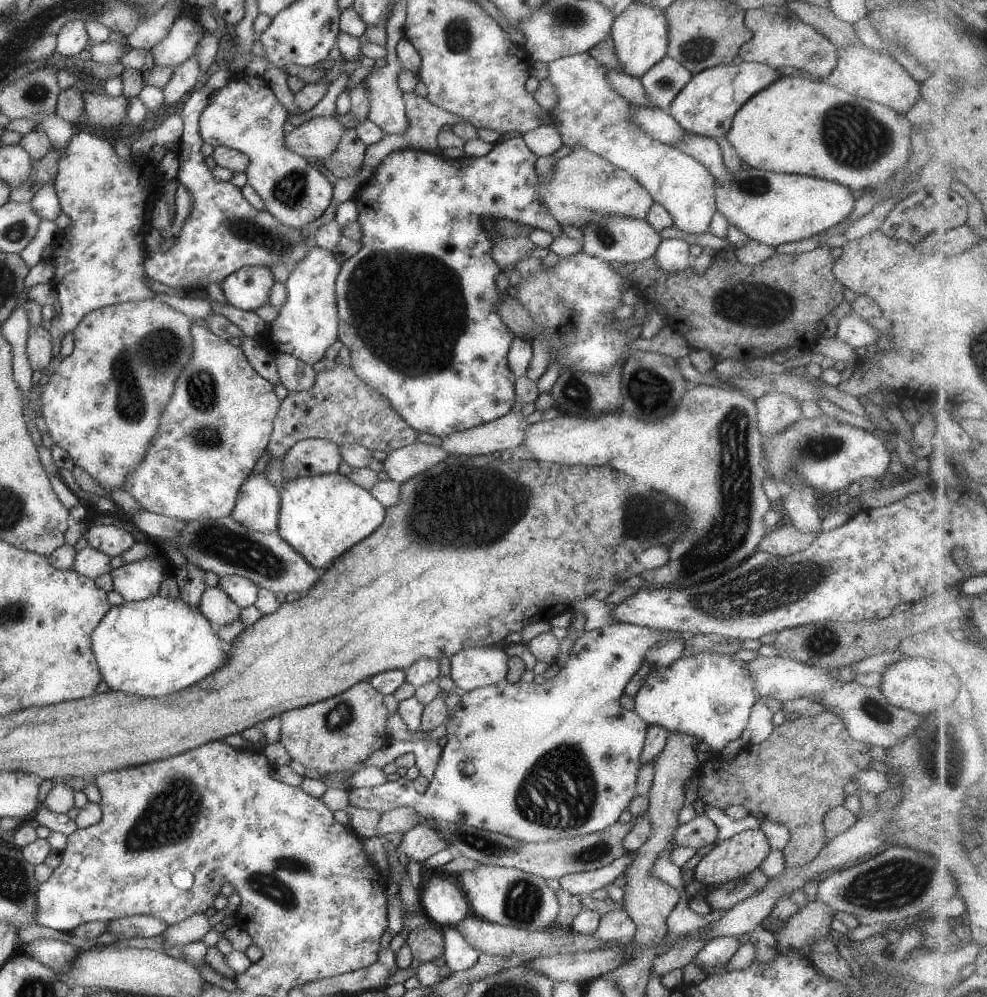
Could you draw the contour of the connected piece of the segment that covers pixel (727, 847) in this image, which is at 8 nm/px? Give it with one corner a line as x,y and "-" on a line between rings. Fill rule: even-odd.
748,829
716,843
714,849
702,857
694,868
693,878
704,884
708,889
714,885
736,881
759,868
760,864
770,854
772,847
764,836
762,829

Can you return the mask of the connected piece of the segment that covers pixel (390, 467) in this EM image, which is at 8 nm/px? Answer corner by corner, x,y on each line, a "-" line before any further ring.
416,440
413,444
388,453
388,457
384,460
384,471
390,477
390,481
402,485
430,466
439,464
448,456
442,448

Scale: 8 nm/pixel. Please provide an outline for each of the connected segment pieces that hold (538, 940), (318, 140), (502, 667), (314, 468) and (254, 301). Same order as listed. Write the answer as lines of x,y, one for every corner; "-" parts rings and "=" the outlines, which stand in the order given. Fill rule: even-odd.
470,912
463,920
460,920
455,930
466,940
469,946
472,946
479,954
482,955
505,955
516,954
522,956
525,954
534,953
538,957
551,957
552,955
573,954
589,952
603,945
611,945
612,943
604,943
592,935
567,934
560,938
550,935
546,931
526,931
513,927
506,927
497,923
490,923
488,920
482,919
=
337,114
332,117
314,117
286,135
283,144
303,159
317,157
324,161
335,154
345,130
338,123
=
500,646
468,648
451,662
451,678
461,693
497,684
506,679
509,670
509,656
=
306,438
296,442
282,459
284,481
337,473
342,462
339,446
327,439
=
253,265
230,274
221,288
229,305
249,312
268,302
269,290
274,283
270,268

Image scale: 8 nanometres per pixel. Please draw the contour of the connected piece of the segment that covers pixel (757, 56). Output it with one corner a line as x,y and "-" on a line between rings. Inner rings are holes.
784,5
749,9
745,12
745,26
753,33
753,38
740,48
739,56
743,62
761,63
773,70
792,67
821,80
826,80
837,68
837,46

